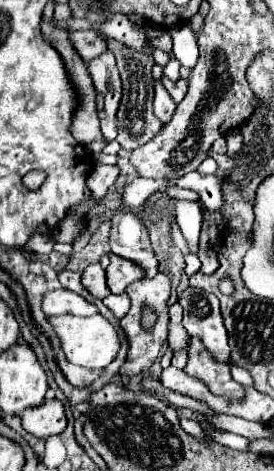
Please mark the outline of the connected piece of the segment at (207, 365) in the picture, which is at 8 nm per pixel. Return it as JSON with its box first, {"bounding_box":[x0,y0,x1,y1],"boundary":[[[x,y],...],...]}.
{"bounding_box":[184,338,244,400],"boundary":[[[190,338],[190,348],[188,348],[188,362],[184,366],[184,372],[188,376],[194,376],[206,384],[206,388],[216,394],[224,396],[226,400],[242,400],[244,398],[244,386],[234,382],[230,376],[230,366],[224,362],[214,360],[202,340]]]}

